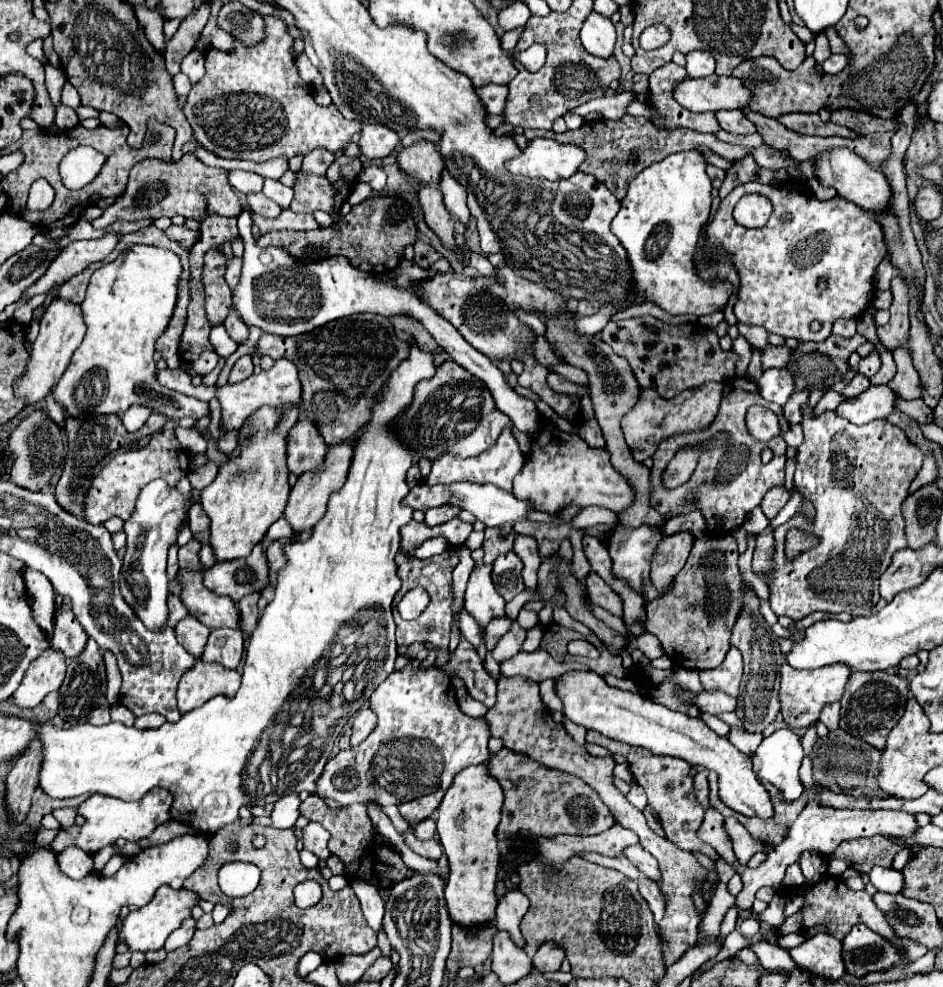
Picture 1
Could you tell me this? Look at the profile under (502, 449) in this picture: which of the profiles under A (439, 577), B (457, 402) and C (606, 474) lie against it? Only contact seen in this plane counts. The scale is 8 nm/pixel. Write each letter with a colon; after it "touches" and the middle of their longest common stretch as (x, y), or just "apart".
A: apart
B: touches (488, 449)
C: touches (522, 466)

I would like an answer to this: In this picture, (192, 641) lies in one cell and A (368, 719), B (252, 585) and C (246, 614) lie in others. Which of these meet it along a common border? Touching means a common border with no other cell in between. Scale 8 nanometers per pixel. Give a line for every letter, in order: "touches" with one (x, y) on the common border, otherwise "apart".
A: apart
B: apart
C: apart

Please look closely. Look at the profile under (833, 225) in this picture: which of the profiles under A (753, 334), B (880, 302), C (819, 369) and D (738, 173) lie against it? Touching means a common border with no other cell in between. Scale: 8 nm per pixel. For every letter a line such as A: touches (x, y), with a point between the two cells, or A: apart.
A: touches (755, 325)
B: touches (872, 299)
C: touches (817, 341)
D: touches (743, 184)

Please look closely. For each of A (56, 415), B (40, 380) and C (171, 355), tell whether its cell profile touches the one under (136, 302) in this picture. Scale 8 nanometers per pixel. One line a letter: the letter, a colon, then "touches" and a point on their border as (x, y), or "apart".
A: touches (58, 403)
B: touches (76, 347)
C: touches (166, 325)

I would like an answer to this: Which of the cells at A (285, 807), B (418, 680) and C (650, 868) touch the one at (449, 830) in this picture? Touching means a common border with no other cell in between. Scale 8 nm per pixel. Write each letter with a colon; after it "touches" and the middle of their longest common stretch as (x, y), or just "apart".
A: apart
B: touches (461, 770)
C: apart

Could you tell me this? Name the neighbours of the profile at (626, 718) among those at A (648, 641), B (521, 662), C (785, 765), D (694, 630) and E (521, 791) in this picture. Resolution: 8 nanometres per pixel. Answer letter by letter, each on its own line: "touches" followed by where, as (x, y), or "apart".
A: apart
B: touches (572, 670)
C: touches (754, 771)
D: apart
E: apart

